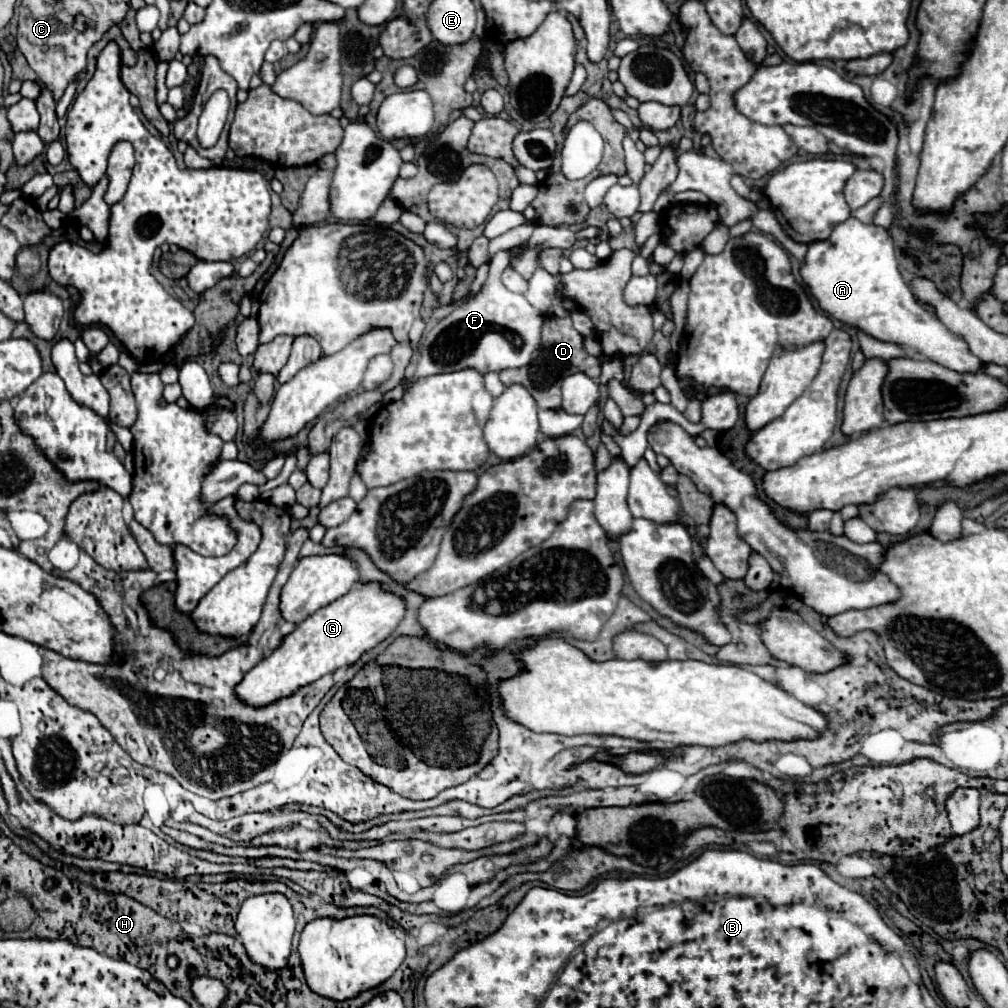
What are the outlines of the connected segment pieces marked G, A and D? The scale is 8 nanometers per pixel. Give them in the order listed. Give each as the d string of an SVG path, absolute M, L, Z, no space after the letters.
M360 583L328 607L322 607L304 619L290 635L284 637L284 643L270 657L244 675L236 693L244 703L254 707L292 695L298 687L308 685L326 673L334 673L342 665L358 661L366 651L380 645L394 633L398 623L404 619L404 613L404 597L384 591L380 583Z
M854 217L836 225L826 241L808 245L802 263L802 279L812 289L820 307L846 325L866 331L878 341L890 341L904 349L914 349L934 363L954 371L980 371L982 361L976 359L964 339L952 335L932 313L928 313L904 283L894 245L886 229L866 225Z
M546 317L542 327L542 343L538 351L532 355L530 365L520 369L504 369L500 371L500 381L504 385L520 383L524 385L532 397L536 399L540 409L560 409L560 383L566 375L584 371L590 377L600 377L600 363L596 357L592 357L584 347L584 337L572 327L570 317Z

